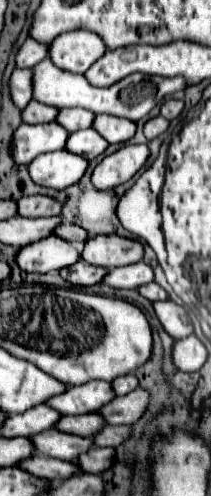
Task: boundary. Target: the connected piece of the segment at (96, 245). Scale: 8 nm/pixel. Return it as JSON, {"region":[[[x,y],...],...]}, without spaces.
{"region":[[[96,235],[84,245],[82,259],[92,265],[102,265],[108,269],[132,265],[142,261],[144,245],[136,239],[126,239],[118,235]]]}

